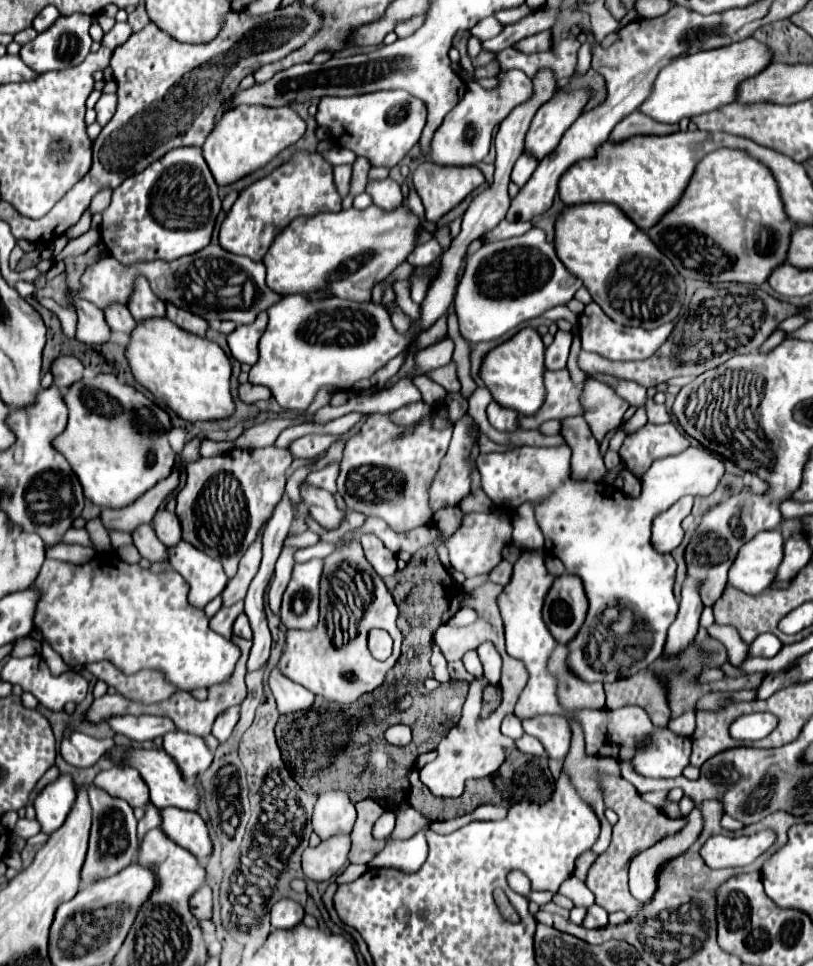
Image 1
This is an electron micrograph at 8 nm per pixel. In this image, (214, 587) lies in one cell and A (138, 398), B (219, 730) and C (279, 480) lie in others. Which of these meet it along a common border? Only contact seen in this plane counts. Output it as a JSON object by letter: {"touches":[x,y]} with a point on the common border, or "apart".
{"A":"apart","B":"apart","C":{"touches":[208,556]}}

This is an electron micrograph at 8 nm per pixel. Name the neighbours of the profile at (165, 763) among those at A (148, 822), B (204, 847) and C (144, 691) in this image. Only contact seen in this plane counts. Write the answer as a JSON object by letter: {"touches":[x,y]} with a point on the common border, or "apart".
{"A":{"touches":[155,805]},"B":{"touches":[179,808]},"C":"apart"}

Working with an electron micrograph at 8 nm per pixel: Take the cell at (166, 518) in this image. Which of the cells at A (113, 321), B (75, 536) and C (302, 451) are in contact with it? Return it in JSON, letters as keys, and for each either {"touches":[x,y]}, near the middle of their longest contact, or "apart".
{"A":"apart","B":"apart","C":"apart"}

